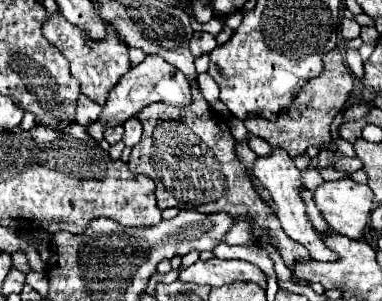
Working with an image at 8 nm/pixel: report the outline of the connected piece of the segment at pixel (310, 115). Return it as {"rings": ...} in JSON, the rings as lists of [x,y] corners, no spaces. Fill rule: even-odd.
{"rings":[[[331,50],[323,58],[323,72],[303,86],[303,92],[299,92],[299,96],[295,98],[295,104],[291,108],[287,108],[289,114],[283,112],[285,116],[281,116],[277,122],[245,120],[245,126],[251,134],[267,140],[271,146],[279,144],[281,148],[285,148],[291,154],[291,158],[297,158],[297,156],[305,154],[305,150],[309,146],[319,146],[319,144],[331,140],[331,122],[333,122],[335,114],[345,106],[351,90],[353,90],[353,78],[343,64],[343,56],[339,50]]]}

